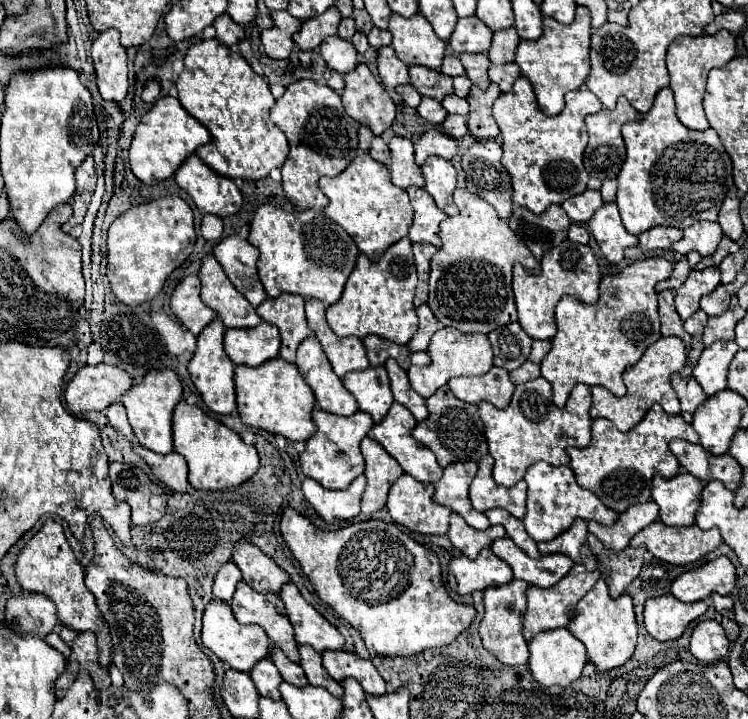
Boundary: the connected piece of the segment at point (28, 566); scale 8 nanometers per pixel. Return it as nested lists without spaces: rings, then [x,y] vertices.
[[[48,518],[44,522],[44,526],[32,536],[32,540],[20,550],[20,554],[16,558],[16,578],[24,590],[30,590],[30,592],[34,590],[34,592],[40,592],[40,594],[48,596],[50,600],[54,600],[54,604],[58,608],[58,620],[64,626],[68,626],[76,632],[92,630],[98,638],[100,664],[104,668],[110,666],[110,662],[112,662],[110,630],[106,628],[106,622],[102,620],[102,614],[98,612],[94,594],[90,594],[84,584],[84,568],[80,566],[78,558],[74,556],[68,540],[64,536],[64,528],[58,522]]]

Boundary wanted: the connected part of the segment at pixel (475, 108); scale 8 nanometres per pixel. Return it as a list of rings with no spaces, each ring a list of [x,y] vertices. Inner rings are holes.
[[[490,84],[486,90],[480,90],[478,86],[470,88],[468,94],[468,104],[470,104],[470,114],[468,114],[468,128],[478,140],[494,140],[498,138],[498,124],[492,116],[492,104],[500,96],[498,84]]]

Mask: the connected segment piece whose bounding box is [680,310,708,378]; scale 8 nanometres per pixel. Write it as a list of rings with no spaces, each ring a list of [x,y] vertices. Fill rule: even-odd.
[[[696,310],[688,320],[684,320],[684,330],[692,336],[692,348],[688,352],[688,364],[680,370],[680,376],[684,376],[684,378],[692,376],[692,370],[694,370],[694,366],[696,366],[696,362],[698,362],[702,350],[704,350],[702,330],[706,326],[706,320],[708,320],[708,316],[702,310]]]

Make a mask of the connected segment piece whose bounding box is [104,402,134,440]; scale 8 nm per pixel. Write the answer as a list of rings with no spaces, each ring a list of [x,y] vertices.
[[[120,402],[112,404],[112,406],[108,406],[108,408],[104,410],[104,414],[106,414],[106,418],[110,420],[110,426],[112,426],[116,432],[120,432],[120,434],[122,434],[124,438],[128,438],[128,440],[134,440],[132,428],[130,428],[128,418],[126,418],[124,404],[120,404]]]

